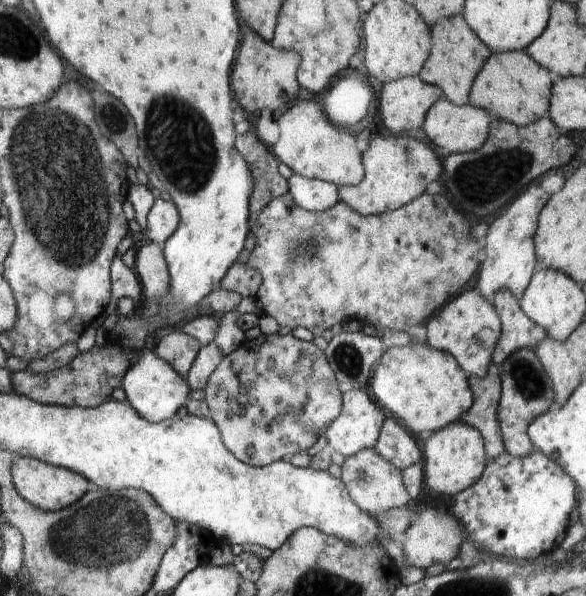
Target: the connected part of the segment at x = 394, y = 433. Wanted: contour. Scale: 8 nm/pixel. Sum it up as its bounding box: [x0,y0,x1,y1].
[373,417,422,470]

